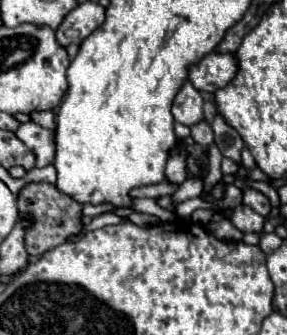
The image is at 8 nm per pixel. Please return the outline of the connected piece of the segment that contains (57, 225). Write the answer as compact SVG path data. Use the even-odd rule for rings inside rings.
M29 183L17 197L17 205L21 213L33 215L33 225L27 229L25 249L29 255L43 255L53 247L67 241L67 237L81 231L81 205L73 201L69 195L61 193L55 185L49 183Z

